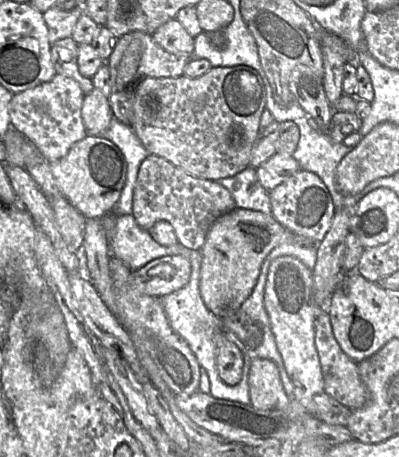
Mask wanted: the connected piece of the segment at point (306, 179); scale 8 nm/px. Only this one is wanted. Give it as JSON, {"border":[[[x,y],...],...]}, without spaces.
{"border":[[[300,170],[269,191],[271,215],[286,229],[321,242],[328,232],[336,214],[332,197],[323,181],[309,171]]]}

